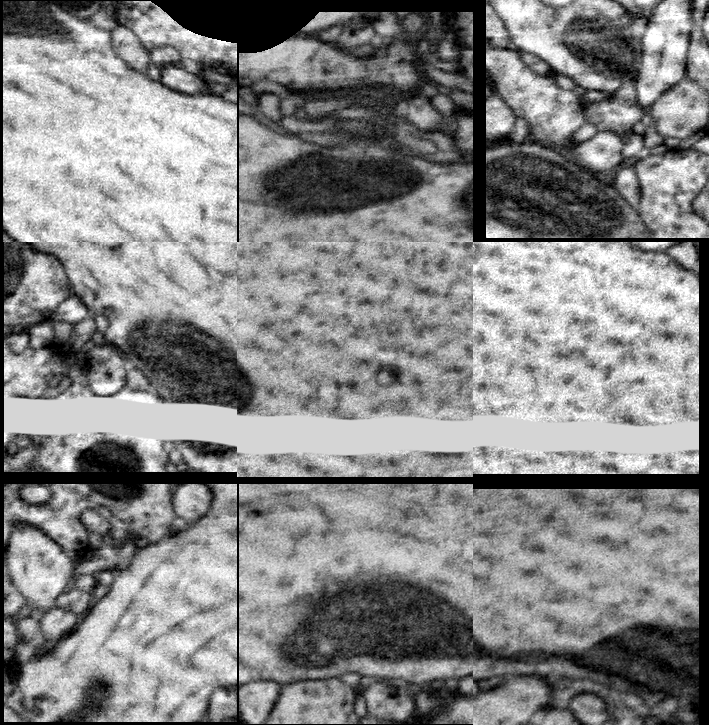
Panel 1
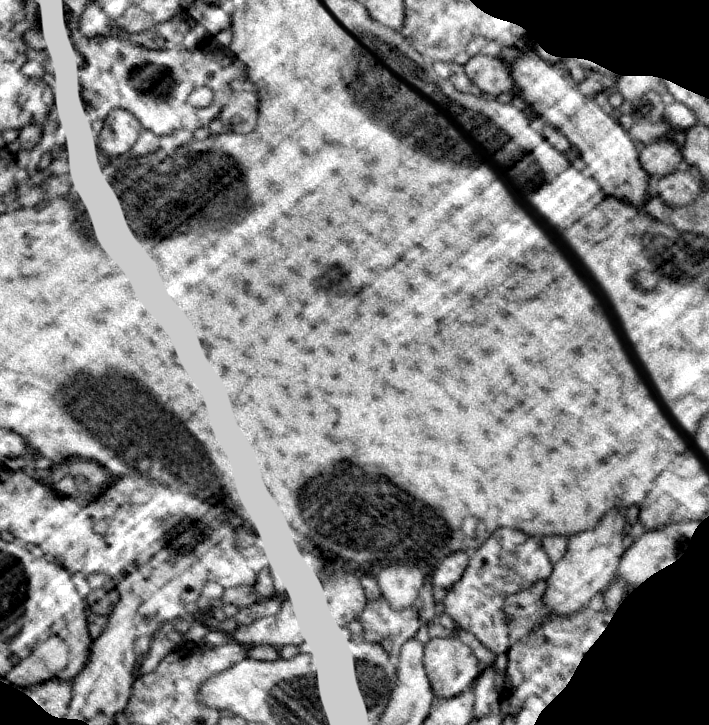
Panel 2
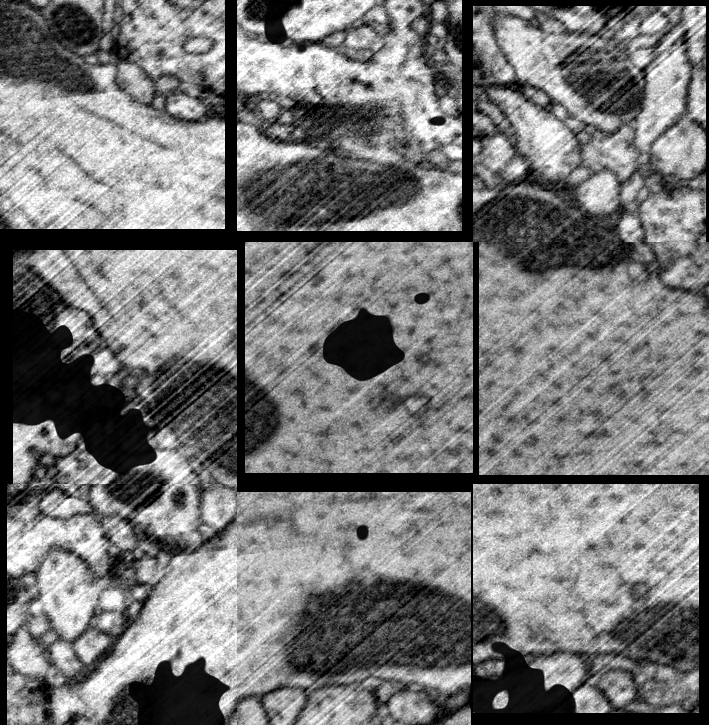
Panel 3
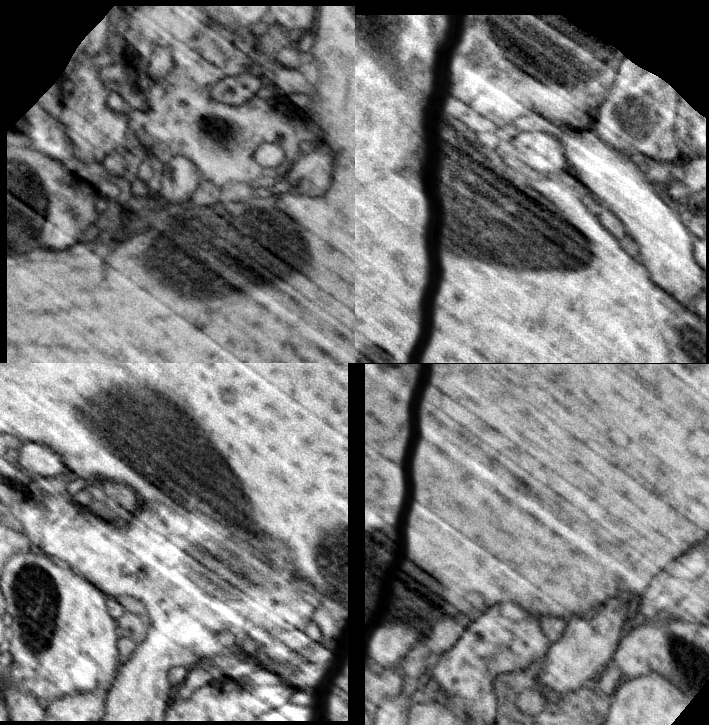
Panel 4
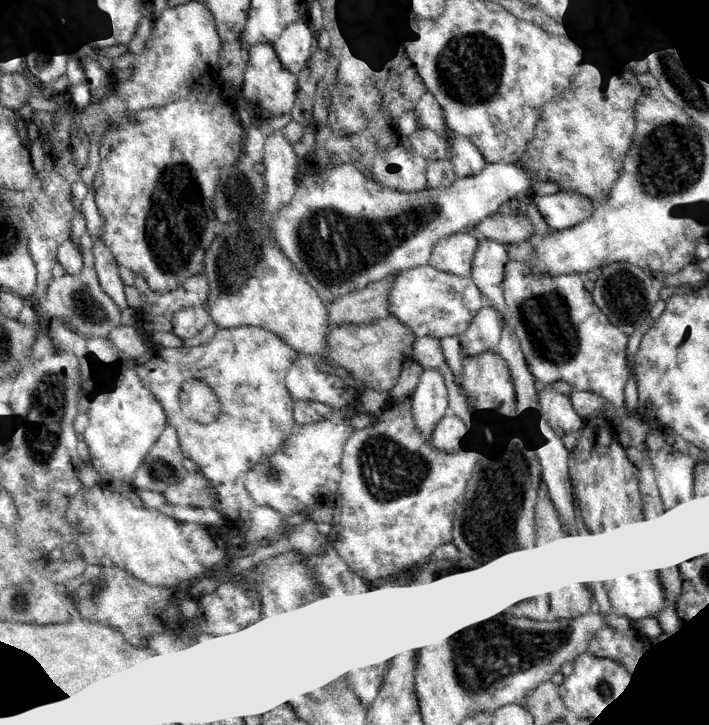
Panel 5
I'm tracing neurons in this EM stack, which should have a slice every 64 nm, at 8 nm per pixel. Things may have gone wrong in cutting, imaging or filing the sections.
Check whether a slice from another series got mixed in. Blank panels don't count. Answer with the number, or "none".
5

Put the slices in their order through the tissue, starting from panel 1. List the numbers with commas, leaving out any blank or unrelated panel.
1, 3, 2, 4

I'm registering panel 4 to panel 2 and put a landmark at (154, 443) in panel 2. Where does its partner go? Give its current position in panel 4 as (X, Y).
(193, 476)

